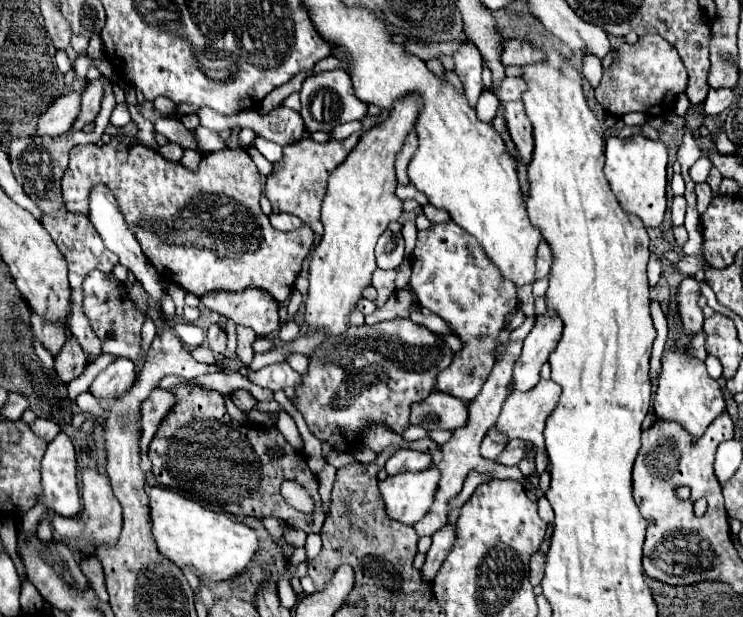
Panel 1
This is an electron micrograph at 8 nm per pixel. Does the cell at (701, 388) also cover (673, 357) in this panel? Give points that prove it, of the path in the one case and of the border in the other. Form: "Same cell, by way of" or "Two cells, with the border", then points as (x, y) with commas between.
Same cell, by way of (676, 376)

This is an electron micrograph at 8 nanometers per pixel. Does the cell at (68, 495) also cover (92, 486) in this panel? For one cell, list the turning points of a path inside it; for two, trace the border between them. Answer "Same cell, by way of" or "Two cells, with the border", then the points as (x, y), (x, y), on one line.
Two cells, with the border (56, 515), (63, 516), (65, 518), (79, 517), (80, 513), (82, 512), (82, 498), (80, 497), (80, 491)

